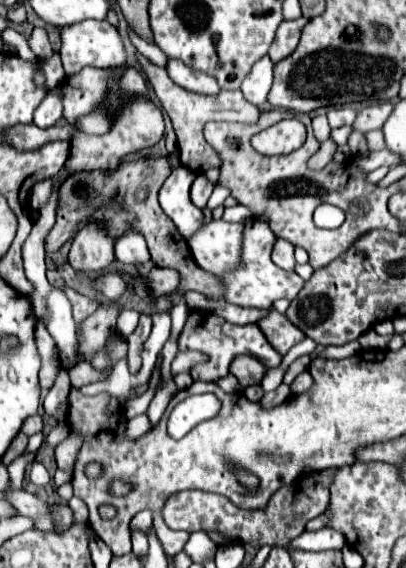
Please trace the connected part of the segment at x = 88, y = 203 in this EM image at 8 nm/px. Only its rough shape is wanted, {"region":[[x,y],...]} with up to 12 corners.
{"region":[[165,157],[81,171],[59,187],[45,251],[89,223],[135,229],[179,293],[221,299],[215,277],[159,207]]}

